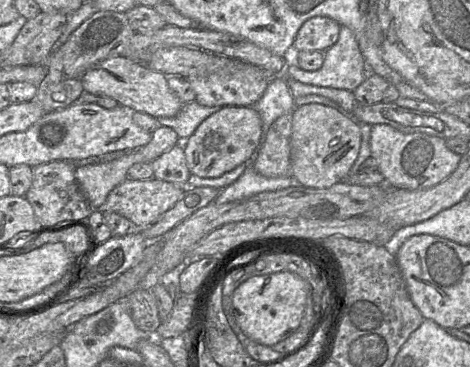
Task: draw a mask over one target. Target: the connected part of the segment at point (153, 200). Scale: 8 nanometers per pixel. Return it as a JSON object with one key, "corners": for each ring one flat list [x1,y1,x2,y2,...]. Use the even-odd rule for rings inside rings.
{"corners":[[127,178,116,186,108,195,102,212,116,212,126,217,135,229,145,229,155,223,182,197,185,186,152,178,149,180,132,180]]}

